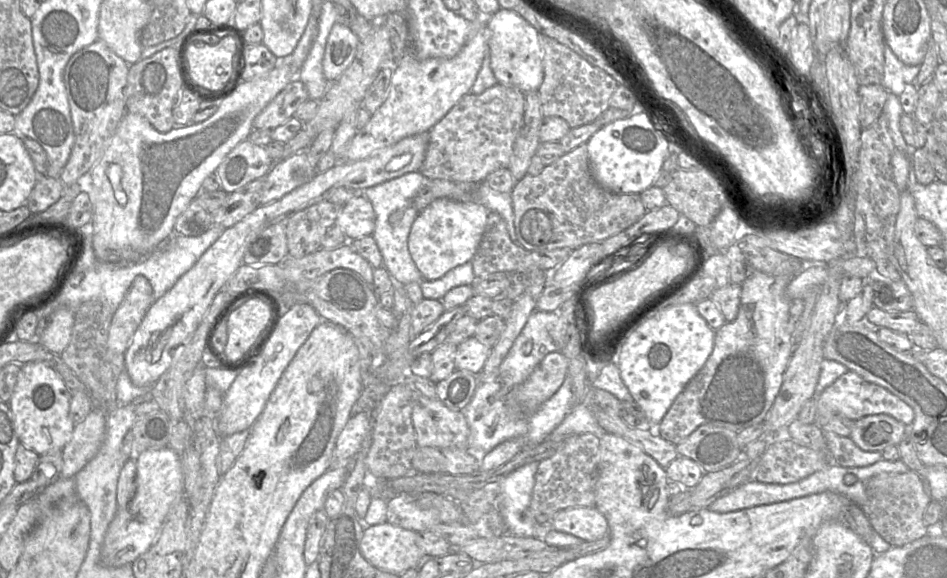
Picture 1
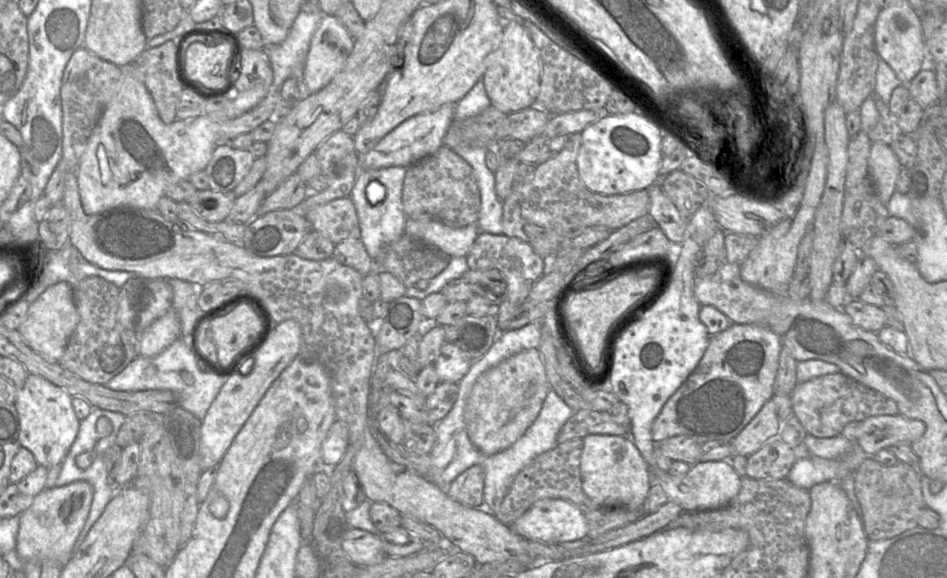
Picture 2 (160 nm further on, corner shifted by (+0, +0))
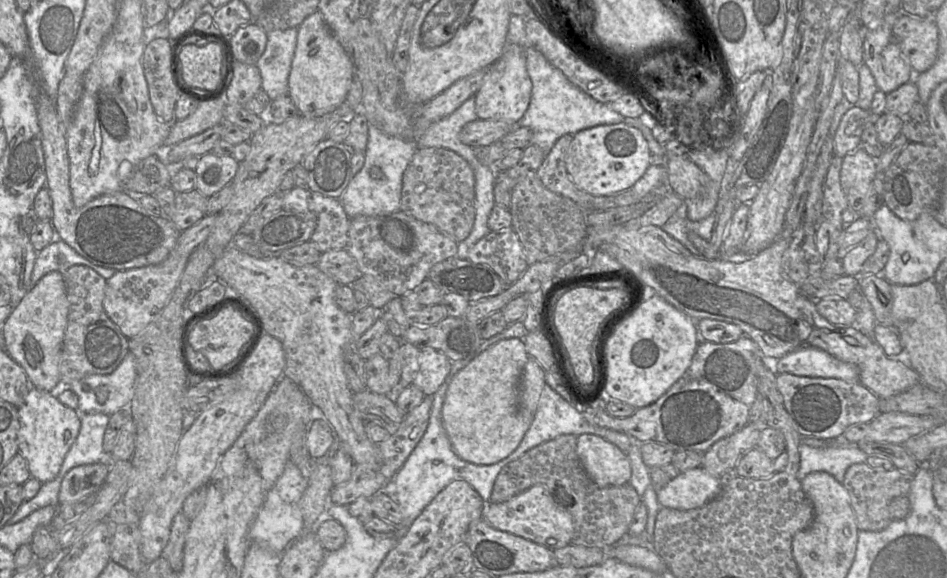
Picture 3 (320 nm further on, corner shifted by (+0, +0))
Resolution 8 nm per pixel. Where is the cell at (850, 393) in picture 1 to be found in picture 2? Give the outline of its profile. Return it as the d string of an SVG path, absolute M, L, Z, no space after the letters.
M842 372L797 383L791 394L791 401L793 415L799 419L808 434L818 438L840 435L845 425L850 422L862 422L871 416L899 414L895 401Z

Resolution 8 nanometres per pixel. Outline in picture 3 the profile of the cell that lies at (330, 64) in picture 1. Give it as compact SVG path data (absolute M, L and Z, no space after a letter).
M317 10L298 27L296 48L288 78L288 94L298 114L321 116L335 109L345 100L353 77L352 59L335 39L322 14Z

